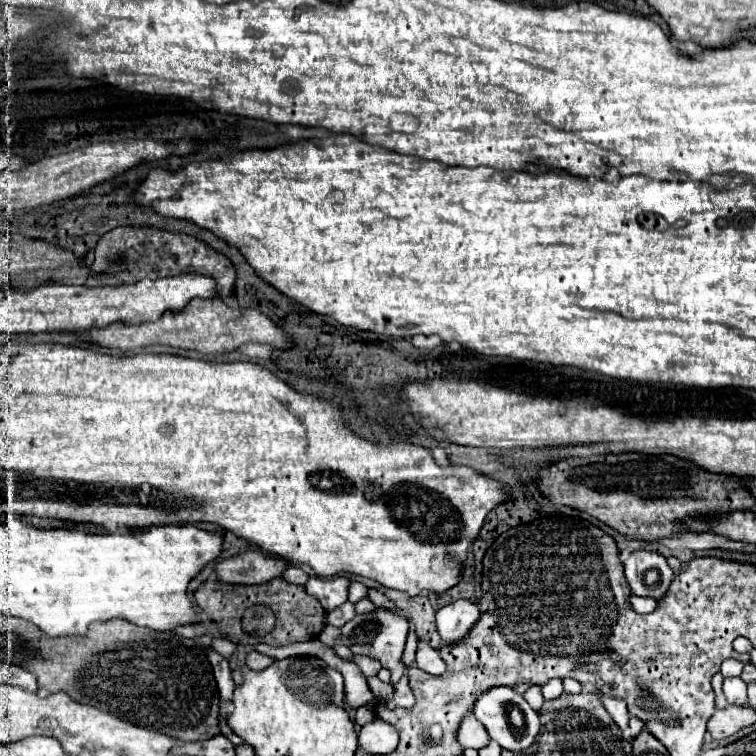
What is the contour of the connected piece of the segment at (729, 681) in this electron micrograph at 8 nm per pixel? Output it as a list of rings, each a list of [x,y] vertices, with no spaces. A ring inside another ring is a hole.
[[[725,677],[723,695],[731,705],[747,705],[747,683],[741,677]]]

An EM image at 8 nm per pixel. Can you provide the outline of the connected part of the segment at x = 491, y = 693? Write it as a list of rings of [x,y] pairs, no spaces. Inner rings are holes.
[[[499,685],[499,687],[491,687],[491,689],[483,691],[477,697],[471,713],[483,723],[483,727],[487,729],[487,733],[493,741],[497,741],[503,749],[513,751],[513,753],[525,751],[535,741],[535,737],[541,729],[539,715],[529,707],[525,697],[509,685]]]

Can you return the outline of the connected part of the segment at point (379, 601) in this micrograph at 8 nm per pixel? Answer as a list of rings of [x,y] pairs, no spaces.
[[[369,589],[369,593],[367,593],[367,597],[377,605],[377,607],[385,607],[385,609],[397,609],[381,591],[377,591],[377,589]]]

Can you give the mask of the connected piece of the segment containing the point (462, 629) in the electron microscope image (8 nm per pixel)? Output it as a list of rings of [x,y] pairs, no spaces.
[[[467,599],[447,603],[437,611],[437,629],[443,641],[459,641],[479,619],[479,607]]]

